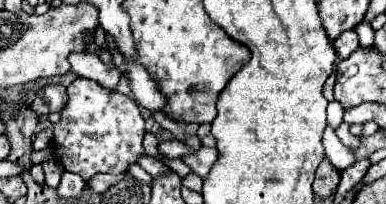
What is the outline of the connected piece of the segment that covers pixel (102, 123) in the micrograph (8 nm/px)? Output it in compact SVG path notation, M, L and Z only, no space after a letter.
M77 77L67 87L69 101L61 111L61 121L53 125L57 161L71 173L81 175L85 181L97 173L123 173L129 163L137 161L143 153L141 141L145 135L145 121L135 99L99 87L89 79Z

